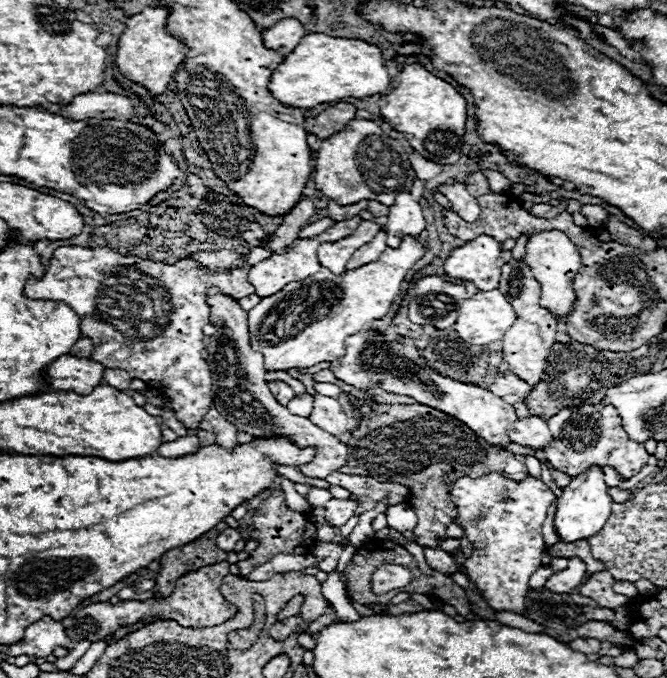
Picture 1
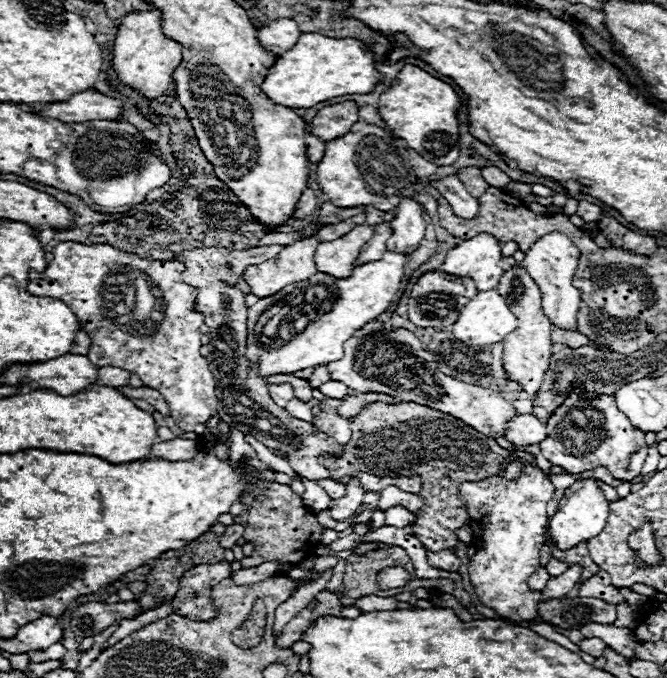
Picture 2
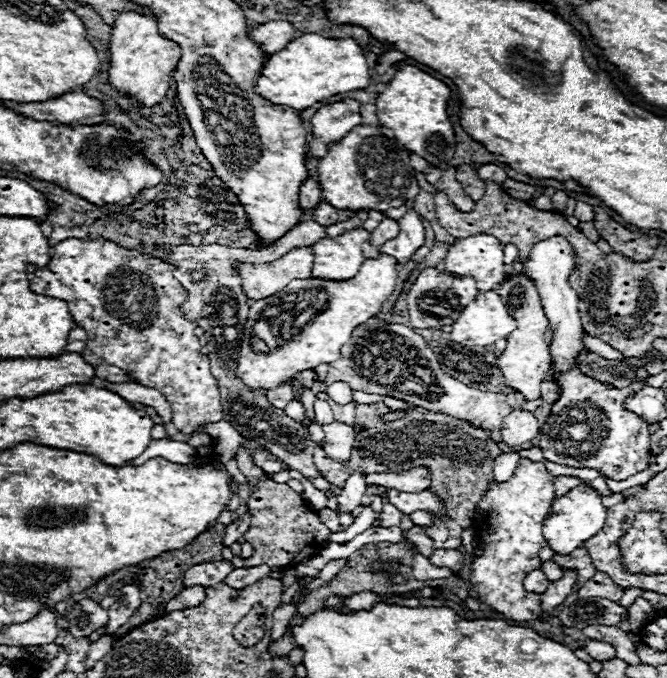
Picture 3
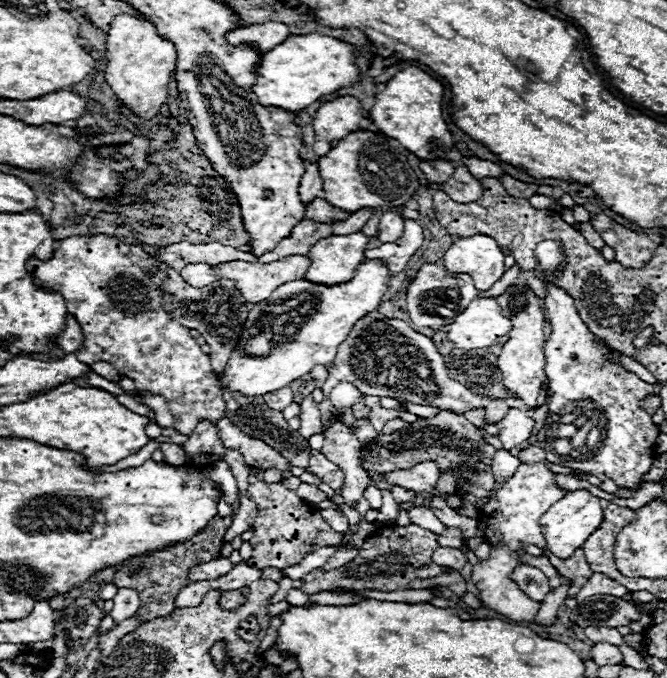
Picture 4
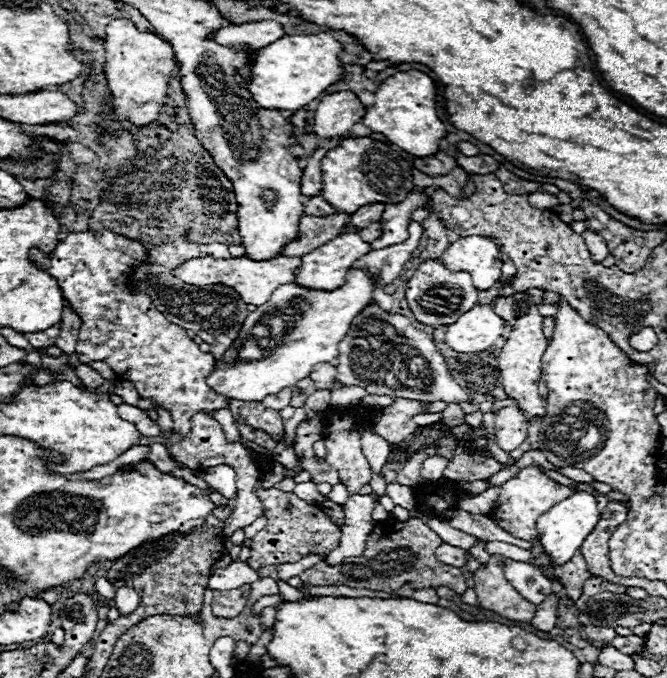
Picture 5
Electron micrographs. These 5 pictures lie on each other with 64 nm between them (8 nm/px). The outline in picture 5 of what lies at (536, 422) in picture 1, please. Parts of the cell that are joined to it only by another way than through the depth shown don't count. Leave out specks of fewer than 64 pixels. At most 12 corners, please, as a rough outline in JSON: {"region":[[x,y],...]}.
{"region":[[516,406],[494,418],[494,442],[512,452],[526,440],[530,422]]}

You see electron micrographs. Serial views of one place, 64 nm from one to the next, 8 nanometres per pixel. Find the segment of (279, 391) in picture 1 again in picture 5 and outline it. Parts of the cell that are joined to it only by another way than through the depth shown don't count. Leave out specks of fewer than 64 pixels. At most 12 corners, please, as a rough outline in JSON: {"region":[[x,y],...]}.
{"region":[[290,388],[266,396],[262,404],[272,410],[282,410],[290,404]]}

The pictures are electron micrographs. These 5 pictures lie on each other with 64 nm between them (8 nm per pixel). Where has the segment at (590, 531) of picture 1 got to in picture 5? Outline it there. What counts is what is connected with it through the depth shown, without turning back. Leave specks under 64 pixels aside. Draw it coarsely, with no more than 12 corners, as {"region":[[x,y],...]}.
{"region":[[574,492],[536,522],[538,540],[560,566],[598,524],[596,498]]}

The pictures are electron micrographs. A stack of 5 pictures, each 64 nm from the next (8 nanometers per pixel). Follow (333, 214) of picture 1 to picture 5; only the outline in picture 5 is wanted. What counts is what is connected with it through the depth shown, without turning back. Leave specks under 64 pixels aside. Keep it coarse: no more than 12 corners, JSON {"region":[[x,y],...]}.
{"region":[[322,196],[304,202],[306,214],[326,216],[336,212]]}

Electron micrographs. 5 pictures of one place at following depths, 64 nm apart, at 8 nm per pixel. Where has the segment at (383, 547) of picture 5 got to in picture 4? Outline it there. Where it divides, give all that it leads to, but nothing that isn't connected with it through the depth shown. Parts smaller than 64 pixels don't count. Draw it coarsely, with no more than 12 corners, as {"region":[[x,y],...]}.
{"region":[[384,524],[352,562],[302,578],[302,590],[402,590],[446,586],[466,594],[460,572],[418,578],[436,534]]}

